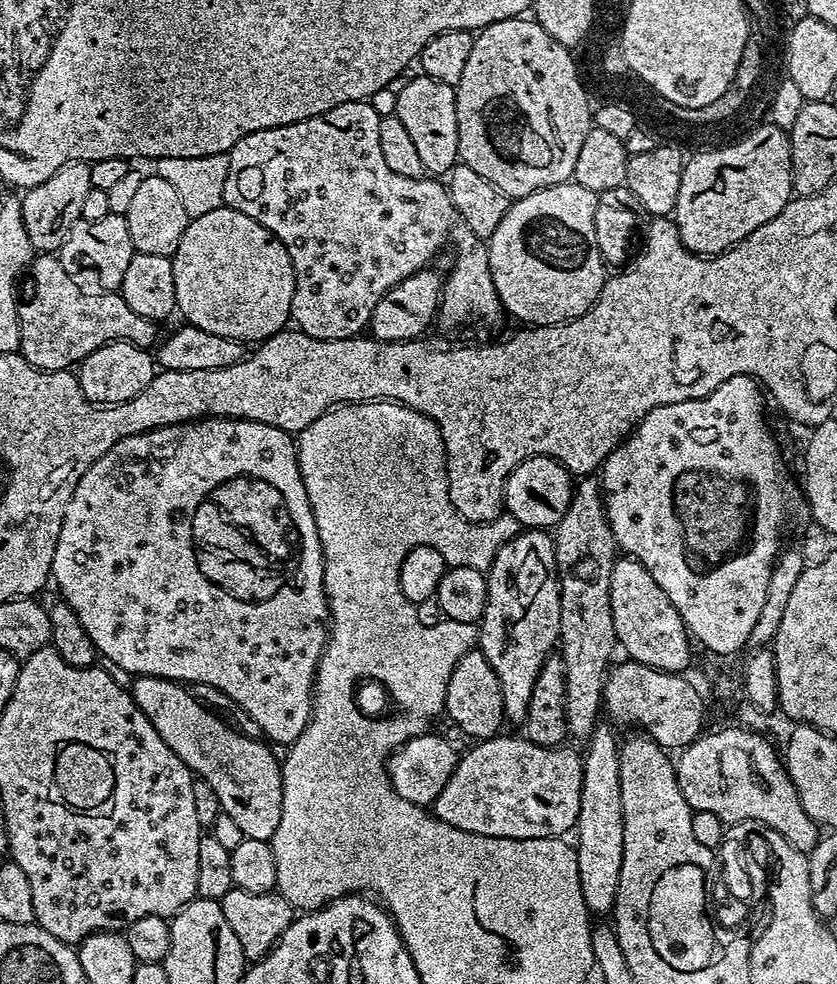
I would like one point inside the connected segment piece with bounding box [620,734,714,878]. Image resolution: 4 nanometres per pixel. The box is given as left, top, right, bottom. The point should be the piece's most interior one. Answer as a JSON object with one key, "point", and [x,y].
{"point":[657,819]}

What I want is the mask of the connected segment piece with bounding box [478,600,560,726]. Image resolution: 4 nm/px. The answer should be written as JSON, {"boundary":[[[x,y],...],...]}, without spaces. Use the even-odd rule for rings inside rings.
{"boundary":[[[554,600],[554,606],[550,608],[532,608],[522,626],[508,626],[504,618],[494,612],[494,606],[484,608],[484,619],[478,624],[478,648],[498,678],[504,703],[504,719],[509,725],[520,726],[525,723],[535,680],[549,659],[548,651],[557,647],[559,638],[560,600]]]}

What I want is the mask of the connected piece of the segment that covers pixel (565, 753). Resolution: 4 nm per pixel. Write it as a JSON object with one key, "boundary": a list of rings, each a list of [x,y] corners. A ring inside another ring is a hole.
{"boundary":[[[504,735],[473,743],[472,749],[457,759],[451,778],[436,799],[435,816],[458,830],[494,838],[560,838],[571,833],[582,798],[581,753],[565,746],[543,748],[525,738],[511,740]]]}

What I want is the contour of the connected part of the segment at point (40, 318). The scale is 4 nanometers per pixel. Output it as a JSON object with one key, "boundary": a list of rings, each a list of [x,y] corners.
{"boundary":[[[40,254],[31,261],[32,297],[18,308],[20,317],[19,355],[44,372],[62,372],[79,365],[94,350],[111,340],[129,340],[139,348],[151,349],[157,343],[157,325],[126,306],[112,290],[83,292],[69,269],[52,254]]]}

